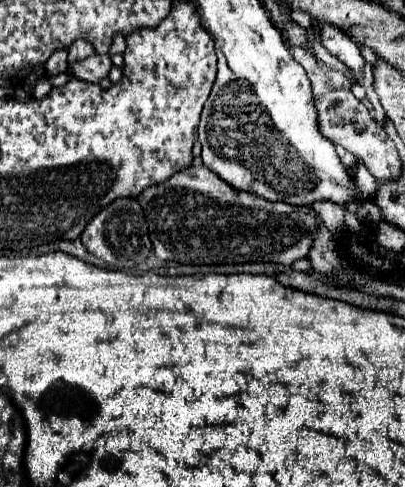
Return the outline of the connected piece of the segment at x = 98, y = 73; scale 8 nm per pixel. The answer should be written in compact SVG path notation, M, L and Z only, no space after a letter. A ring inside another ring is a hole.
M92 55L80 63L68 65L68 73L72 73L78 79L90 81L90 83L98 83L104 77L108 77L110 69L112 69L110 55Z

